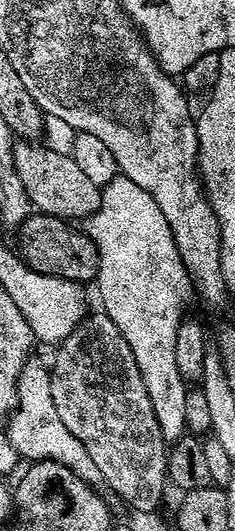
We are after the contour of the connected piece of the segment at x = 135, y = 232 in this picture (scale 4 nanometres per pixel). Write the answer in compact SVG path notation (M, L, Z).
M121 175L105 182L104 189L109 196L110 193L114 196L114 201L103 199L98 210L84 221L84 232L92 239L92 243L96 243L98 252L98 293L102 296L102 305L106 308L107 315L110 316L109 324L115 325L120 331L136 359L140 379L144 381L148 399L152 401L152 411L162 435L176 435L181 438L184 433L184 387L176 369L176 337L177 329L184 320L182 312L185 311L190 296L195 296L194 283L180 259L180 251L176 251L176 239L172 239L172 231L164 215L160 215L160 207L156 207L152 197L142 187L136 187L130 179Z

